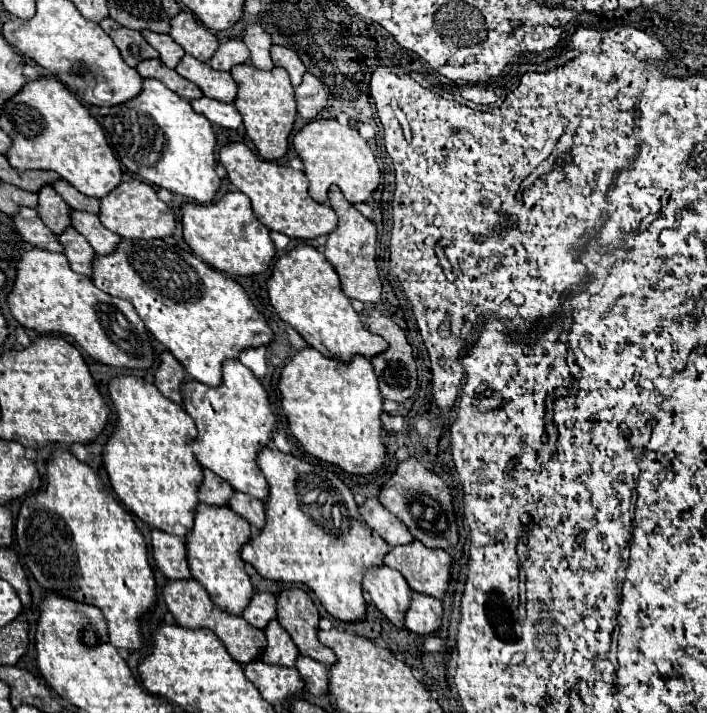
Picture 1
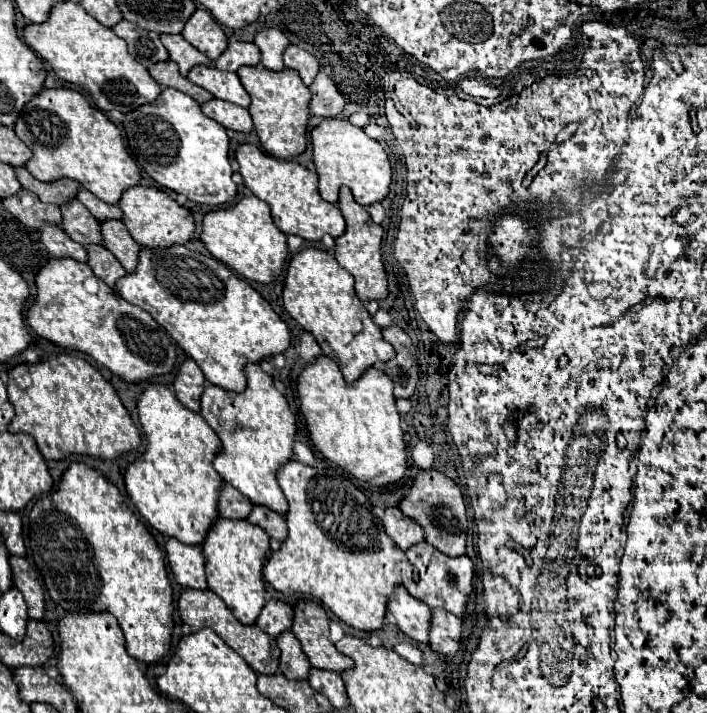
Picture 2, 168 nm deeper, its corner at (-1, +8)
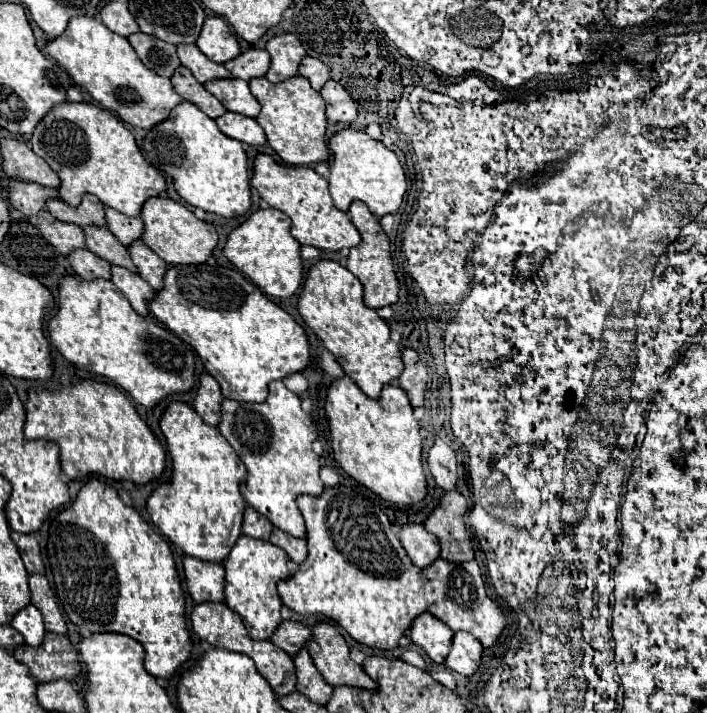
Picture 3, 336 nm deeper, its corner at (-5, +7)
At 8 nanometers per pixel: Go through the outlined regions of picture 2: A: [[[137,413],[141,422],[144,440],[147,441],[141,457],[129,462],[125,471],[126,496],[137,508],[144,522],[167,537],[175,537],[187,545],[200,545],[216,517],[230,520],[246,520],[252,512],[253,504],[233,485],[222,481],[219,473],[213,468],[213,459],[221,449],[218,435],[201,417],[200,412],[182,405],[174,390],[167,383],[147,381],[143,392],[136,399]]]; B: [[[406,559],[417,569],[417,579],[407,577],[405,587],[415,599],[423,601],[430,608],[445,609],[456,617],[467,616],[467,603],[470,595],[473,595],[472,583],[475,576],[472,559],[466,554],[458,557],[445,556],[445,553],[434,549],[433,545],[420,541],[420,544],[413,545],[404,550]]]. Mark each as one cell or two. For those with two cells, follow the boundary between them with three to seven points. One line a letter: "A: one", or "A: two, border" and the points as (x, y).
A: two, border (222, 481), (217, 496), (217, 511), (219, 515)
B: one

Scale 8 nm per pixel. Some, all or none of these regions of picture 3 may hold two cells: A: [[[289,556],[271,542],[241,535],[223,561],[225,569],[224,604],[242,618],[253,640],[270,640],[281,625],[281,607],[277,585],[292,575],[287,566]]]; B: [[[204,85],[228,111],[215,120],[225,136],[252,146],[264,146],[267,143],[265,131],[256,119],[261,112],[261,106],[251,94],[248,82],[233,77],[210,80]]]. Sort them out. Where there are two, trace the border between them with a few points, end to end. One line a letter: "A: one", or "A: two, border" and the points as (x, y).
A: one
B: two, border (228, 111), (241, 113), (255, 119)

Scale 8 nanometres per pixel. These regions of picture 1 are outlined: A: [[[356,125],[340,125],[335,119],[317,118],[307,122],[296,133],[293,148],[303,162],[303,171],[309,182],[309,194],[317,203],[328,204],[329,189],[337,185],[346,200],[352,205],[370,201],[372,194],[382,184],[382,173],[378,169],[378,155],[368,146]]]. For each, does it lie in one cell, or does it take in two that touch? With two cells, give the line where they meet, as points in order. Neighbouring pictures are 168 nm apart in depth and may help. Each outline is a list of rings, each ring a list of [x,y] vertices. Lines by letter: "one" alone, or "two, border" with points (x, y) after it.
A: one

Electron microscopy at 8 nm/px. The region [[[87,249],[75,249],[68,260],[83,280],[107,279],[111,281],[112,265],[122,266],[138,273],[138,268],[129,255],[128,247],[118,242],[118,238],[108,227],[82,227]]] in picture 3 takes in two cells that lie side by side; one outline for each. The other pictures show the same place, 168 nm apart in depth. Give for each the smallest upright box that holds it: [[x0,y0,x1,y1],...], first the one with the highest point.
[[82,227,138,273],[68,249,112,281]]

